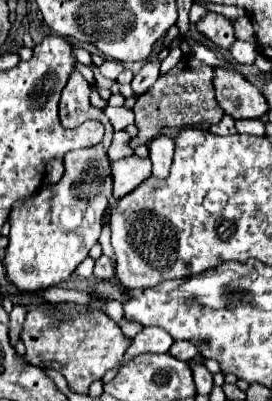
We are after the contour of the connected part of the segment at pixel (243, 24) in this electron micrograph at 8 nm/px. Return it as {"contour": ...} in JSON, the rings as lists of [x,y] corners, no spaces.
{"contour":[[[241,16],[237,20],[233,20],[233,28],[235,28],[235,36],[247,42],[255,42],[255,34],[253,34],[253,24],[247,16]]]}

